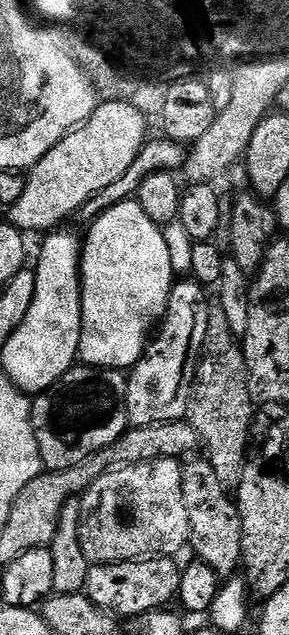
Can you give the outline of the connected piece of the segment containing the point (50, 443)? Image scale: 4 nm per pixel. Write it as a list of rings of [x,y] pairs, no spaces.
[[[77,364],[67,370],[51,388],[35,395],[32,402],[32,427],[36,433],[36,443],[40,458],[48,470],[65,470],[82,464],[90,456],[105,450],[118,436],[129,429],[128,409],[126,408],[127,377],[118,370],[101,370],[98,366]]]

